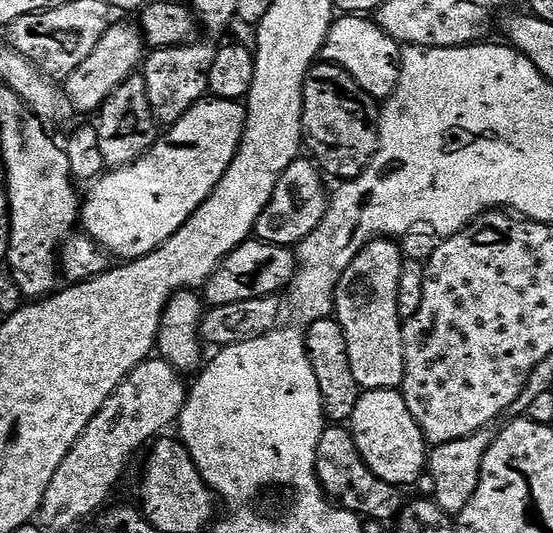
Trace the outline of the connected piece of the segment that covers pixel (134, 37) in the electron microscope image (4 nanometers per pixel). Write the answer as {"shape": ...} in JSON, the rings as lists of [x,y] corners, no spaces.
{"shape":[[[111,23],[100,38],[100,42],[96,42],[96,50],[92,50],[92,54],[88,54],[88,58],[84,58],[84,62],[80,62],[80,66],[76,66],[76,70],[72,70],[72,74],[65,77],[64,91],[71,109],[75,113],[77,111],[97,113],[103,102],[129,76],[139,71],[144,60],[142,48],[144,49],[144,40],[136,31],[135,25],[133,28],[130,24]]]}

